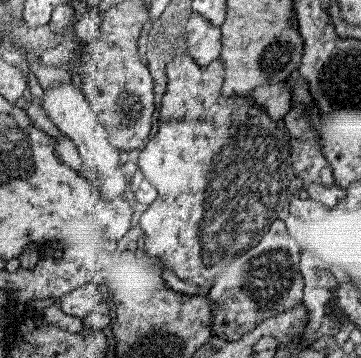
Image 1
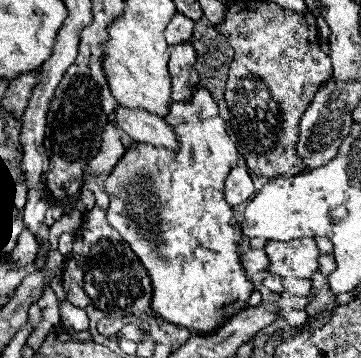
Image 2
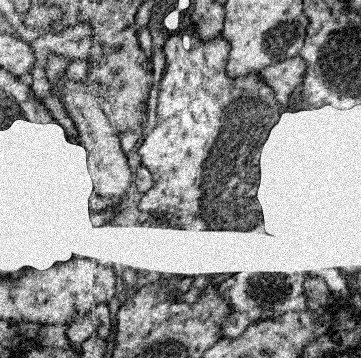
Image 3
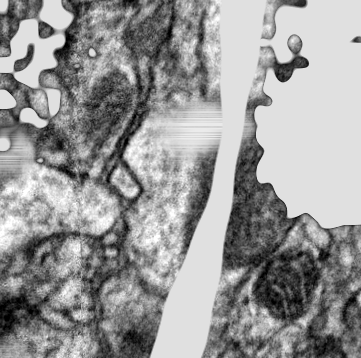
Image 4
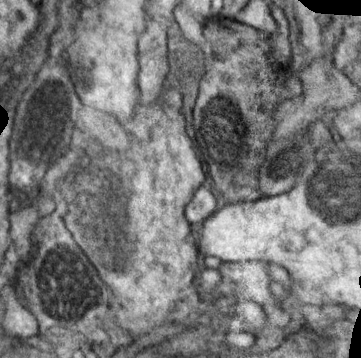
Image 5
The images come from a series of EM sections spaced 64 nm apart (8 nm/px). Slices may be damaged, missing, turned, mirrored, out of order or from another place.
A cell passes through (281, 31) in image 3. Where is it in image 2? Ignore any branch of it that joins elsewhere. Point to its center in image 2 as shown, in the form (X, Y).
(136, 58)

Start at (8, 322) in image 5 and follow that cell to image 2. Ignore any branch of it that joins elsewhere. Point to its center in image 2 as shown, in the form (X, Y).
(73, 318)

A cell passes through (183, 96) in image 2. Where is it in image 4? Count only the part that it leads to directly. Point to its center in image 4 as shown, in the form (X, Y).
(185, 43)

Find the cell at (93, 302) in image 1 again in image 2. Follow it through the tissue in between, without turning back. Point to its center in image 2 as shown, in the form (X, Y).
(300, 287)

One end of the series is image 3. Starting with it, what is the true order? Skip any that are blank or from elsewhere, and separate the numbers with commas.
3, 1, 4, 5, 2

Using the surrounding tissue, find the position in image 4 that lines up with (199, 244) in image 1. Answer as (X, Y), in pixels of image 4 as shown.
(184, 240)

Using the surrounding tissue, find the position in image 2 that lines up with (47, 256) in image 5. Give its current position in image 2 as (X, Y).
(92, 250)

